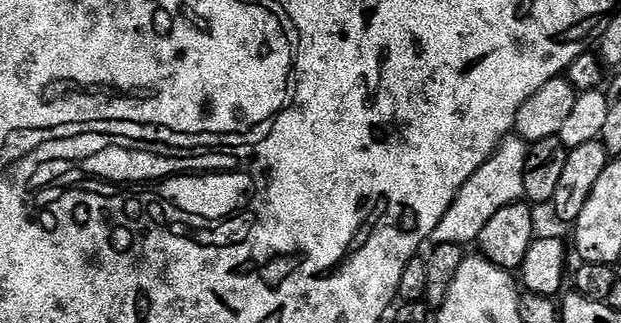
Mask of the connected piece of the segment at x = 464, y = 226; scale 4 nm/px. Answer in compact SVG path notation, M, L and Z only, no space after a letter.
M516 134L505 136L498 149L490 155L488 162L464 182L460 194L448 206L448 214L440 218L436 230L432 230L429 243L435 244L460 244L473 245L477 241L480 230L488 226L488 221L500 214L504 206L519 203L524 197L524 162L528 158L527 141L521 140Z

